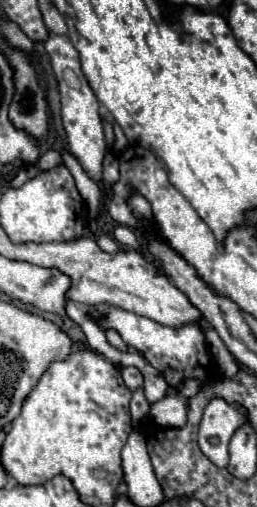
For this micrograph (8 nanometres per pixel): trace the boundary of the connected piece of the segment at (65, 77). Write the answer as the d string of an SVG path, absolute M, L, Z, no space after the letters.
M49 36L49 40L45 42L45 50L51 56L51 66L57 76L59 90L61 90L61 106L63 106L61 116L63 116L63 126L67 132L69 150L79 160L79 164L83 166L87 176L91 180L99 182L103 176L103 158L105 158L107 146L105 146L103 124L101 124L101 116L99 116L99 104L81 72L79 54L67 36Z

